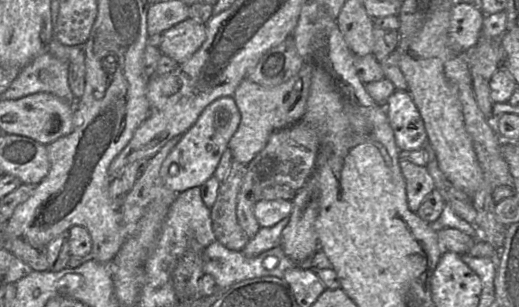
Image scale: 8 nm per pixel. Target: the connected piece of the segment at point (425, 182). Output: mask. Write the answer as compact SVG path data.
M400 158L401 173L406 184L408 207L416 212L425 197L434 189L434 181L425 166L416 165L407 159Z

